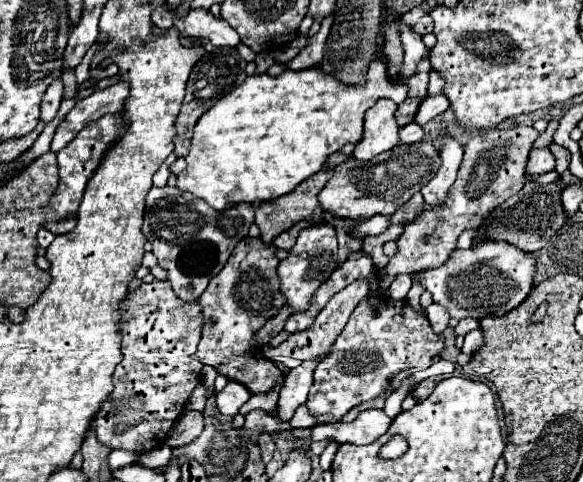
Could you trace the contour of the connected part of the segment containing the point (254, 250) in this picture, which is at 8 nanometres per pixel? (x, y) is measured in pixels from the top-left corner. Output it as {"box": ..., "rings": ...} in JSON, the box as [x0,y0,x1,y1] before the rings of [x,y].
{"box":[193,238,285,394],"rings":[[[243,238],[233,250],[233,256],[225,268],[215,278],[211,278],[207,290],[199,298],[205,324],[193,358],[213,366],[229,380],[247,386],[251,394],[267,394],[283,380],[283,374],[275,362],[261,362],[261,348],[253,344],[255,332],[261,330],[261,326],[285,306],[285,298],[279,288],[277,266],[279,258],[275,248],[267,246],[259,238]]]}

